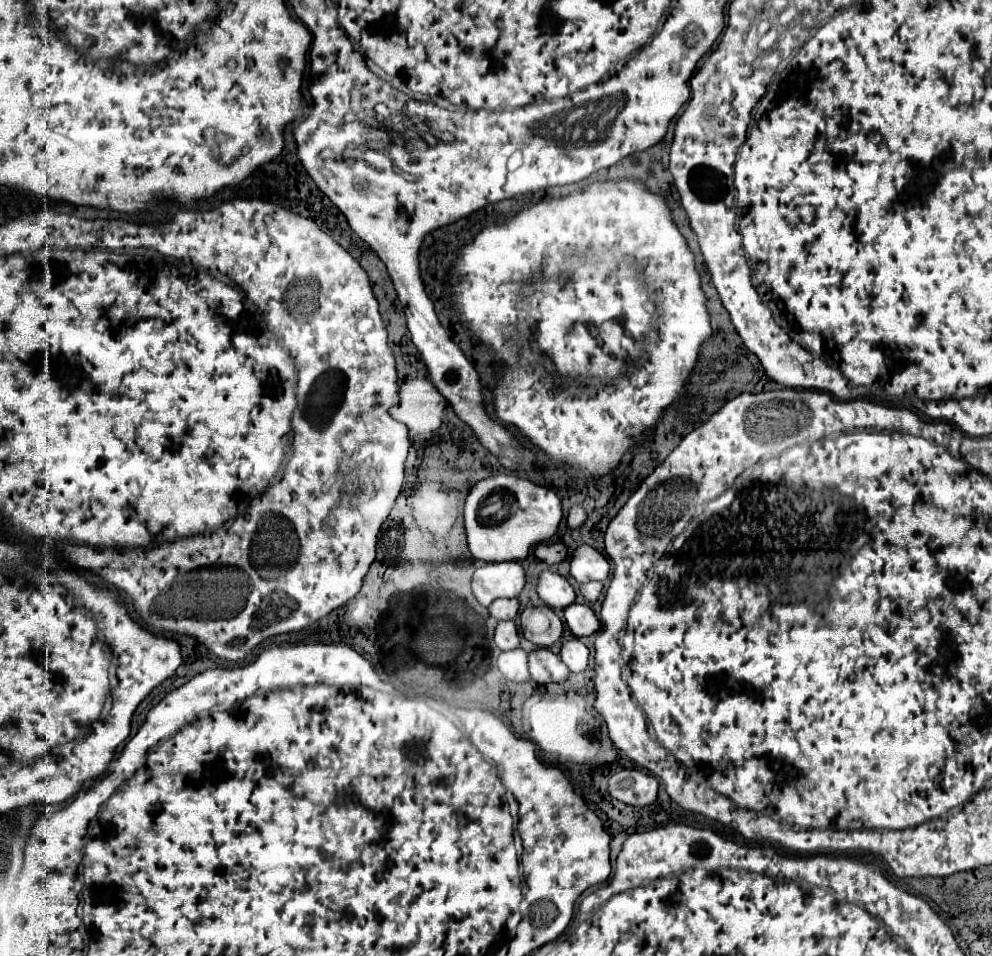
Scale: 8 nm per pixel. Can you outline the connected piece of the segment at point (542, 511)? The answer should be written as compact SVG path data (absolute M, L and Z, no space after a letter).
M498 474L476 482L466 498L464 528L476 560L526 560L530 550L550 540L562 520L562 502L554 490L516 474Z

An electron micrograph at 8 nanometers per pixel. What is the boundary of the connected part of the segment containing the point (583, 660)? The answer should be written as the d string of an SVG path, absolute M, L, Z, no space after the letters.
M570 640L570 642L562 644L560 658L570 668L570 672L584 672L588 668L590 650L582 640Z

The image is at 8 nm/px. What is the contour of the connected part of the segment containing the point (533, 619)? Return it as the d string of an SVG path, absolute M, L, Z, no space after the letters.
M536 606L522 610L522 634L526 640L534 642L536 646L552 646L560 640L564 626L562 620L550 606Z

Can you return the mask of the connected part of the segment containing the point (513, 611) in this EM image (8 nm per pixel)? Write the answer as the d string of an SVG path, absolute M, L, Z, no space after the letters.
M502 598L502 600L492 602L492 606L488 610L498 620L514 620L520 612L520 602L518 602L518 598L510 598L510 600Z

